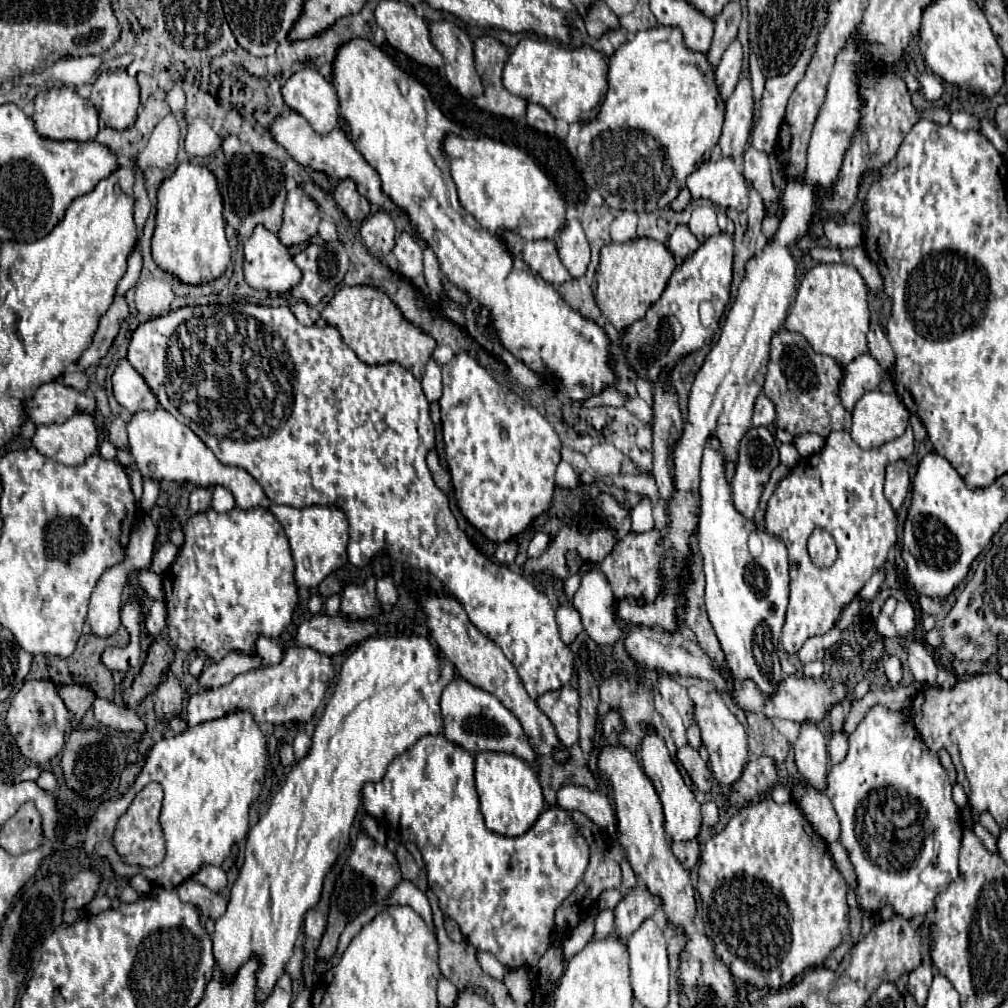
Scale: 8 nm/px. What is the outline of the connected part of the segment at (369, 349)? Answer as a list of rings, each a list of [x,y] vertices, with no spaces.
[[[367,285],[359,287],[343,287],[335,293],[335,297],[329,301],[329,305],[323,309],[321,317],[337,327],[343,341],[355,351],[355,355],[369,363],[369,365],[381,365],[397,361],[405,369],[409,369],[417,379],[423,377],[425,363],[429,361],[435,341],[427,333],[421,333],[415,325],[409,325],[405,317],[401,317],[401,311],[393,301],[379,289],[369,289]]]

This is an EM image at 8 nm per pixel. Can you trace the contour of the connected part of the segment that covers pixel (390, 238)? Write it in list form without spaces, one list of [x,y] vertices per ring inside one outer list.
[[[377,211],[363,221],[361,237],[367,251],[377,259],[383,259],[395,247],[395,225],[387,213]]]

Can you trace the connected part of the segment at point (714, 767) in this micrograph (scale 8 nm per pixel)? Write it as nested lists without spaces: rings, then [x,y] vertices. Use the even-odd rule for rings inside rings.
[[[713,691],[709,695],[709,705],[695,707],[695,721],[701,727],[703,745],[709,751],[709,767],[723,791],[731,791],[731,787],[737,783],[737,777],[741,777],[745,763],[749,763],[749,751],[747,751],[747,733],[745,727],[737,721],[735,713],[727,705],[721,693]]]

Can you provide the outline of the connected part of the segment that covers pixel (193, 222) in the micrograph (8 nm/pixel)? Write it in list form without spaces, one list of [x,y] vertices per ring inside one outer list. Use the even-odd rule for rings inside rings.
[[[179,163],[175,173],[157,187],[157,217],[153,231],[153,259],[183,283],[197,285],[221,277],[231,261],[231,249],[225,237],[223,201],[217,177],[205,165]]]

